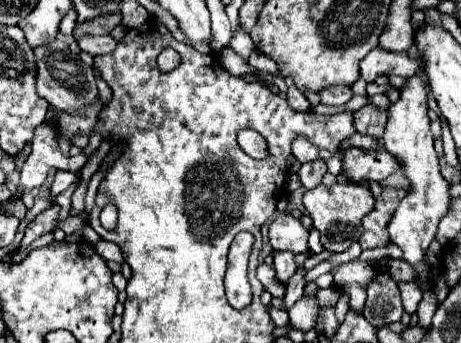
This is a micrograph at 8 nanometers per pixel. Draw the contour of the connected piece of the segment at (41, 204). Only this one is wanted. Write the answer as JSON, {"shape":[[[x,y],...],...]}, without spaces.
{"shape":[[[45,197],[45,199],[35,199],[35,205],[27,211],[27,217],[21,221],[21,225],[19,225],[19,229],[21,231],[25,231],[25,227],[27,227],[27,223],[37,215],[37,213],[41,213],[41,211],[45,211],[45,209],[49,209],[51,205],[55,205],[55,197]]]}

